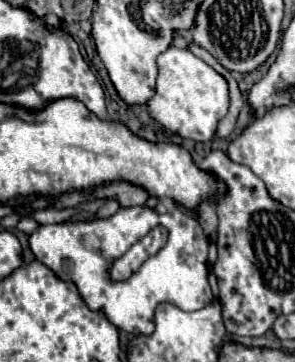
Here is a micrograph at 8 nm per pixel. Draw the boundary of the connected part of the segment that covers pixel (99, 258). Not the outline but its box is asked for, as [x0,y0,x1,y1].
[29,207,213,335]

